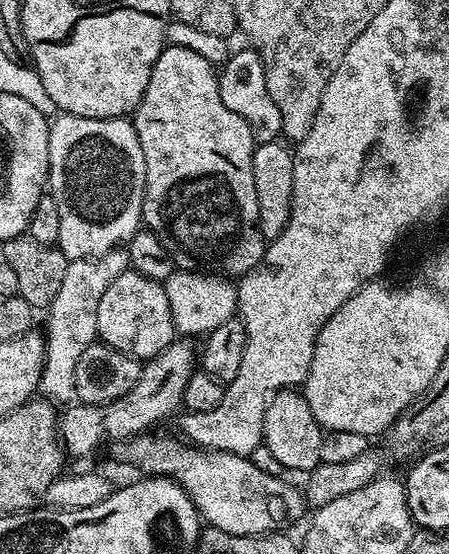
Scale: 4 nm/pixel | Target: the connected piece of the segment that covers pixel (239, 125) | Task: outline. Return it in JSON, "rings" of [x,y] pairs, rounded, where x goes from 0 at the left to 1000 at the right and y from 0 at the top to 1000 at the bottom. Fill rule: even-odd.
{"rings":[[[383,81],[361,85],[354,103],[336,125],[336,146],[327,146],[327,161],[310,182],[305,199],[292,209],[296,231],[310,247],[310,262],[318,269],[318,291],[323,292],[323,361],[314,372],[314,399],[330,415],[350,426],[356,439],[367,444],[370,455],[388,469],[414,468],[421,473],[414,477],[421,478],[459,475],[465,480],[459,484],[468,491],[494,500],[535,500],[555,489],[566,489],[577,480],[581,466],[590,462],[595,433],[572,410],[577,368],[575,357],[568,356],[566,321],[561,319],[561,280],[568,267],[563,242],[550,218],[541,218],[541,211],[532,211],[532,204],[514,204],[514,197],[506,197],[506,190],[497,190],[483,139],[486,130],[479,126],[477,116],[463,114],[443,96],[414,85]]]}

